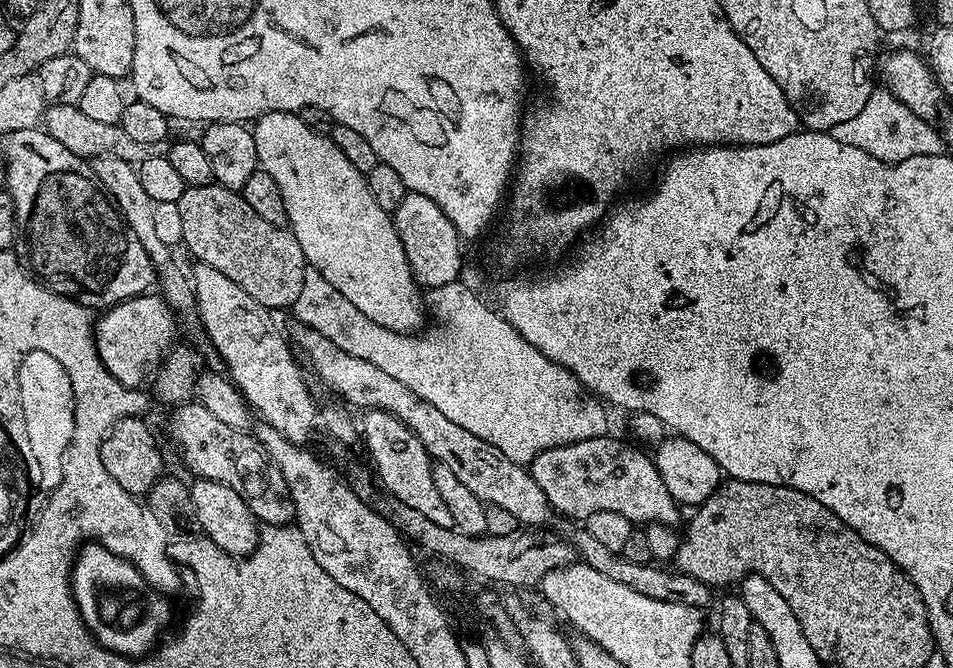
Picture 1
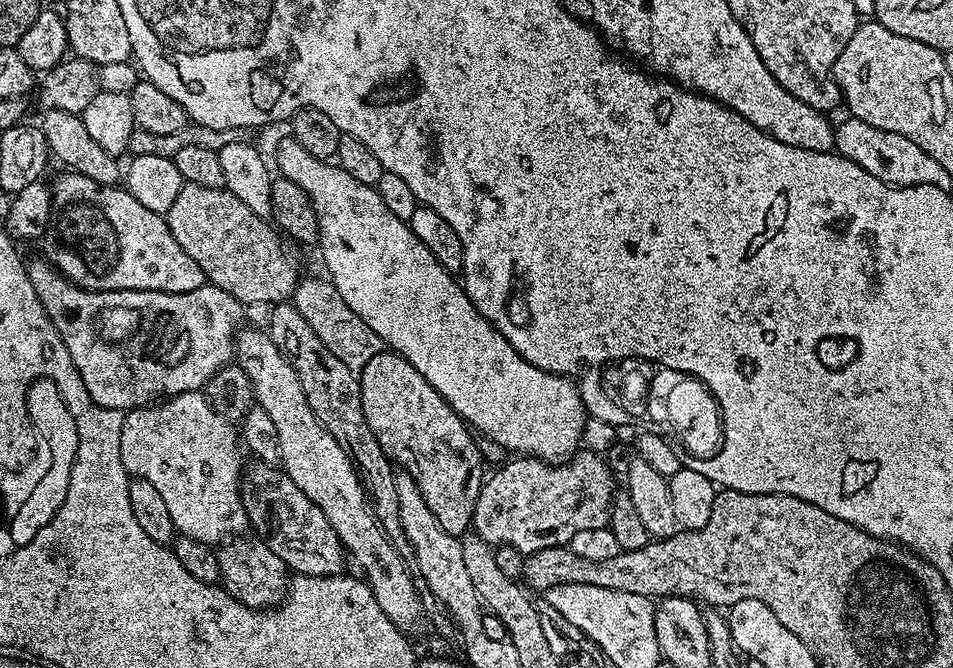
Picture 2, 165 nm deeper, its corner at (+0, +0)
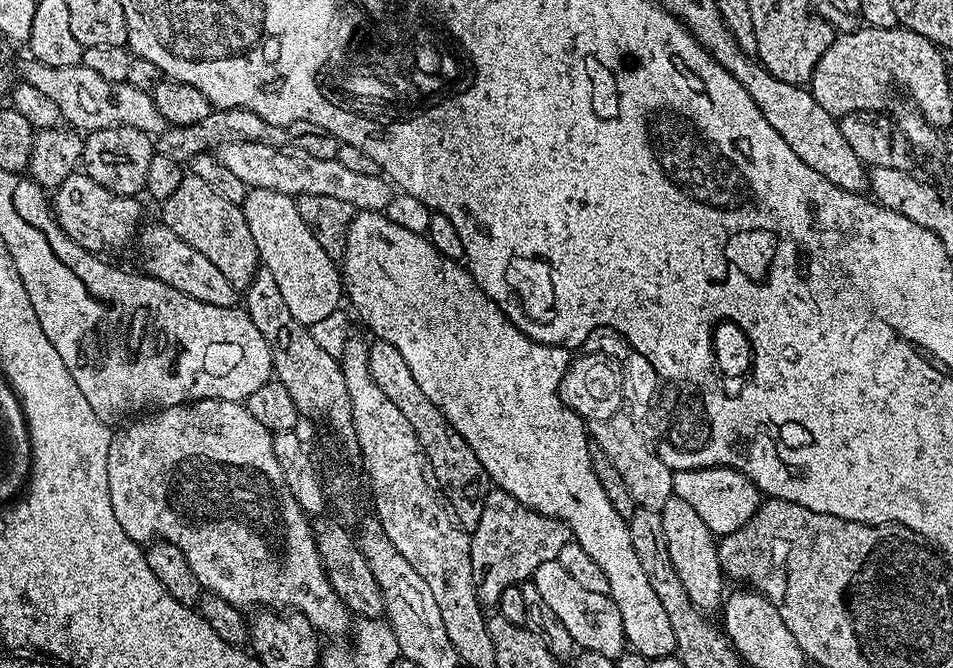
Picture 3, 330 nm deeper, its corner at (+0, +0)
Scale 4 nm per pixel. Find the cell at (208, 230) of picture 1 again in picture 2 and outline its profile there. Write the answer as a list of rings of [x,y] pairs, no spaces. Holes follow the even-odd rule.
[[[184,183],[166,219],[170,234],[178,238],[178,246],[202,266],[205,281],[226,290],[241,305],[275,306],[285,303],[295,292],[298,275],[291,258],[284,253],[281,233],[265,217],[254,214],[250,206],[234,198],[227,188]]]

